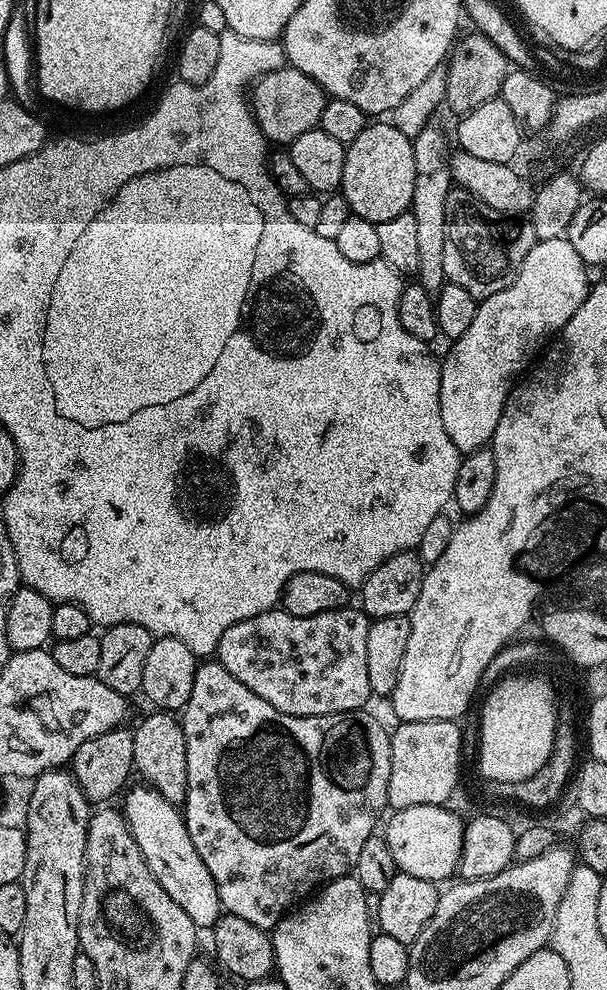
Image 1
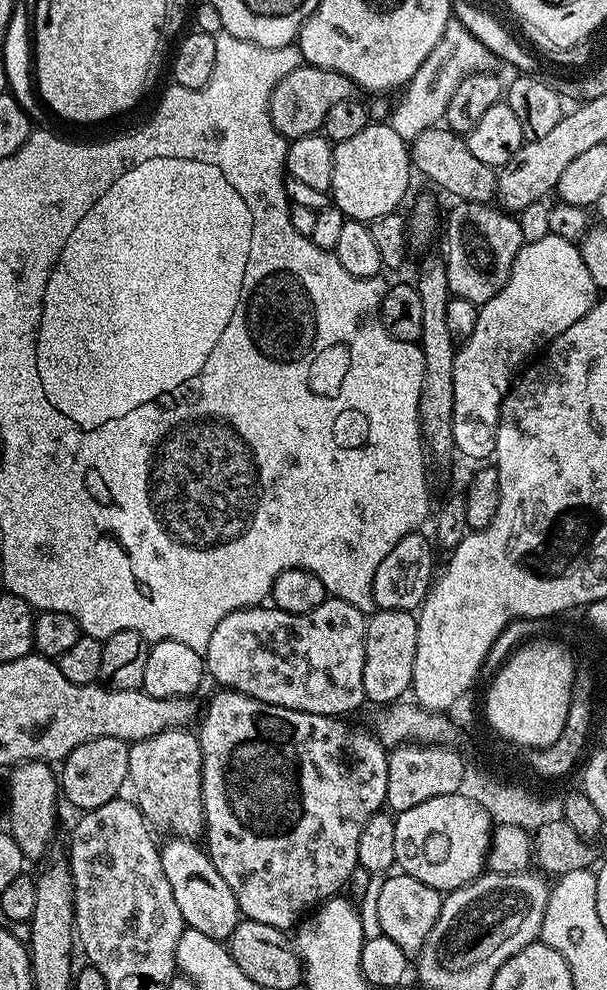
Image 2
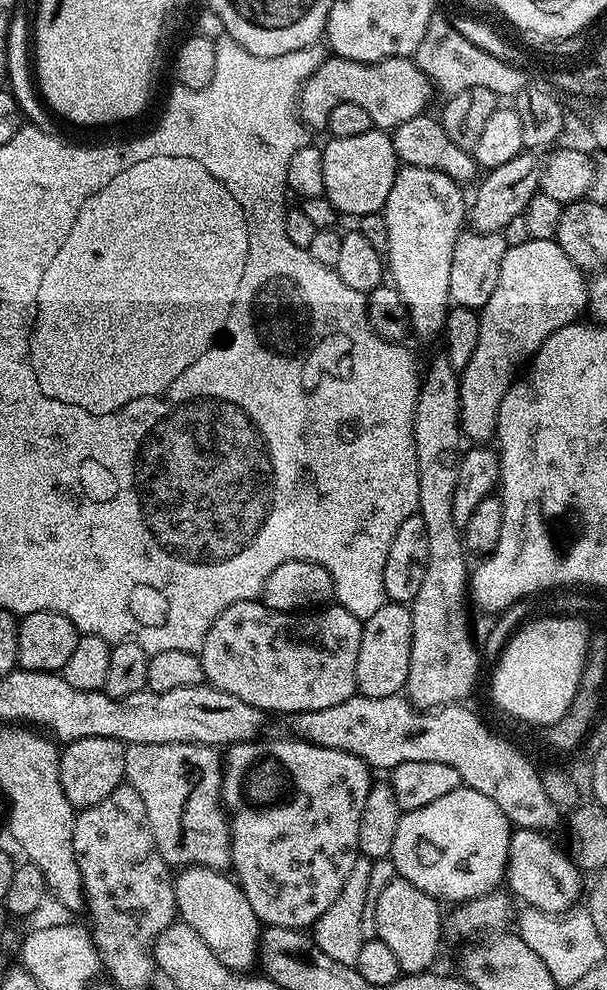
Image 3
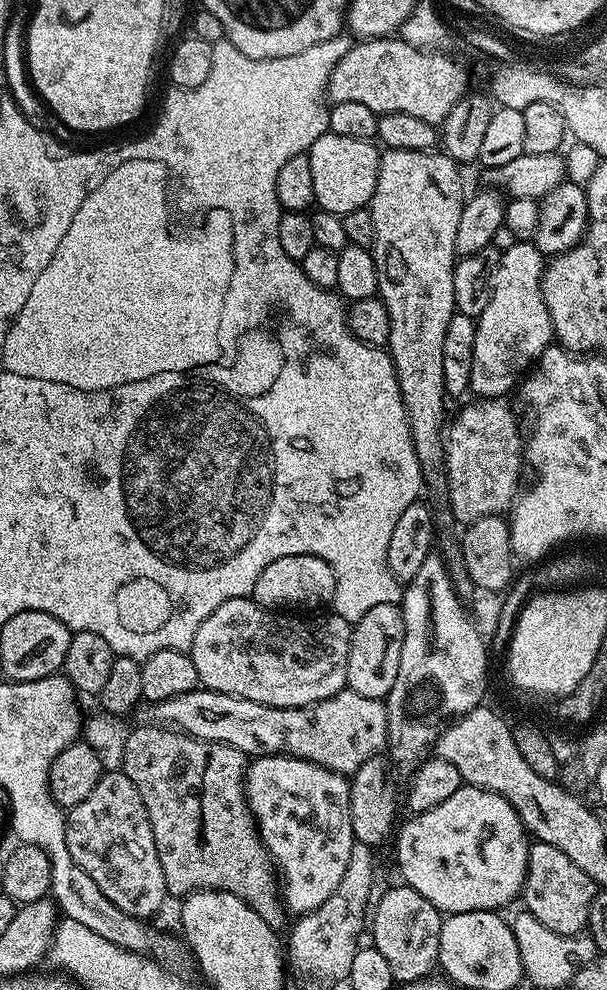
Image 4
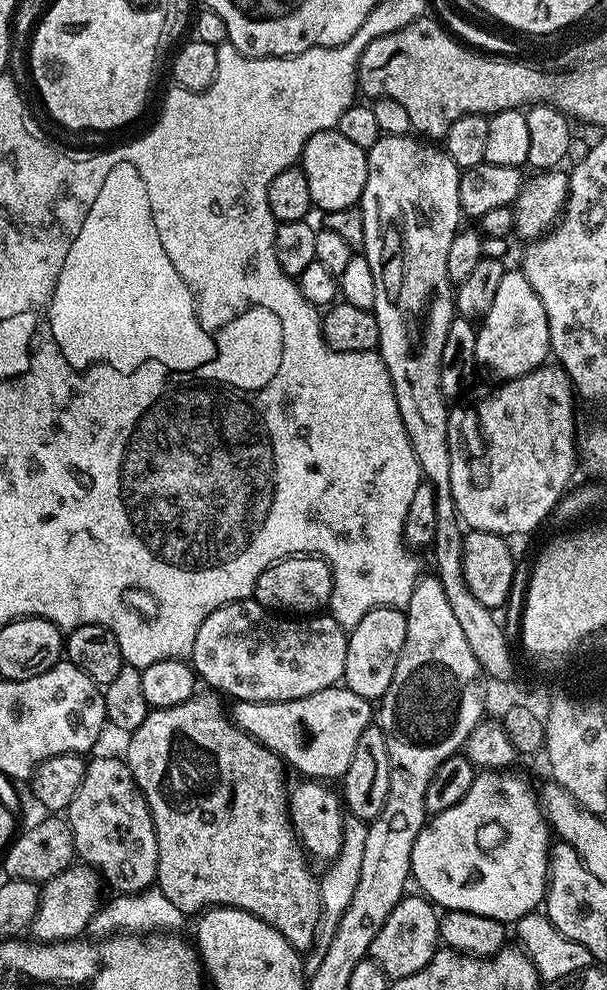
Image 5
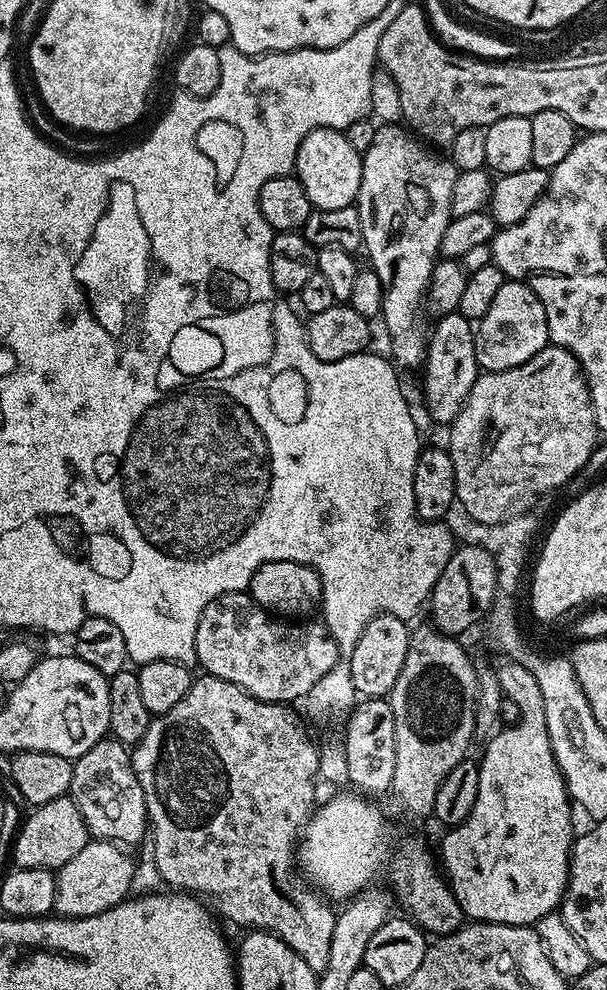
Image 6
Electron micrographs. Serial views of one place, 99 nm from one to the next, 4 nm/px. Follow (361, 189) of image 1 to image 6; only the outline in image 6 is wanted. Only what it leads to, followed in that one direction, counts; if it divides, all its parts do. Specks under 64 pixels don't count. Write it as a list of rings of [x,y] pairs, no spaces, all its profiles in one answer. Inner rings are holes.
[[[315,128],[302,138],[296,155],[294,175],[300,179],[306,190],[306,198],[310,198],[313,209],[342,210],[342,206],[356,204],[356,195],[360,192],[362,182],[362,154],[350,146],[350,142],[344,137],[343,131],[335,128]]]

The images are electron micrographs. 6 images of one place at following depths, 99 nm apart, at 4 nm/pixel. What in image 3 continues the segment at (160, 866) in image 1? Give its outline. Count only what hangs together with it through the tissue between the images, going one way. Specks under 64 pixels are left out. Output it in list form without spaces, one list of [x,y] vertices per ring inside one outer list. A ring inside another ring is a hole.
[[[182,868],[175,873],[176,911],[179,919],[197,932],[198,938],[214,950],[214,958],[232,972],[248,974],[257,967],[260,950],[260,919],[250,910],[246,894],[231,875],[214,868]]]

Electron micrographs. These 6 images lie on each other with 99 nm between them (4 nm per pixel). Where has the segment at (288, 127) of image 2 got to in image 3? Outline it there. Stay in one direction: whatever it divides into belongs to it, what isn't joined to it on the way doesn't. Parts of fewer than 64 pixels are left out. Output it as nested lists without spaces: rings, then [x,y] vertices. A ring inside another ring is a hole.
[[[339,54],[329,55],[310,74],[310,78],[300,88],[298,111],[300,121],[309,130],[327,129],[330,110],[342,102],[354,102],[370,114],[373,125],[380,130],[391,130],[410,122],[410,118],[425,115],[428,103],[434,97],[434,85],[428,75],[417,66],[415,59],[395,56],[379,60],[373,64],[363,64],[352,58],[342,58]]]

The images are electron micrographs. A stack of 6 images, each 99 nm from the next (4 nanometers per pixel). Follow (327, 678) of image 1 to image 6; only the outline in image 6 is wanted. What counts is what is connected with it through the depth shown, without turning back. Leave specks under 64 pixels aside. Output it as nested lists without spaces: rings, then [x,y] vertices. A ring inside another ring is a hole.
[[[247,591],[242,592],[224,592],[218,598],[214,598],[214,602],[210,602],[206,606],[206,610],[202,610],[202,614],[198,618],[198,626],[196,627],[196,664],[199,665],[207,675],[217,676],[226,682],[234,682],[234,686],[242,686],[242,690],[246,690],[254,698],[265,700],[271,704],[288,704],[292,700],[303,701],[307,697],[310,690],[314,690],[314,686],[318,682],[318,678],[326,678],[326,674],[330,674],[336,667],[336,660],[341,659],[338,646],[334,642],[334,638],[328,633],[328,627],[322,622],[316,624],[308,624],[312,622],[289,622],[284,618],[277,618],[273,613],[267,612],[261,604],[256,603]]]

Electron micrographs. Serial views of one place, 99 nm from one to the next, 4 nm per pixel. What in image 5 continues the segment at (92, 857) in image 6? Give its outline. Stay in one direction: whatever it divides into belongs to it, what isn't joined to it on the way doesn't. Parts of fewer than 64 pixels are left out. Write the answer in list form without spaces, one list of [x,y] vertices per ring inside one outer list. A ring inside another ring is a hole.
[[[83,862],[73,863],[62,874],[44,881],[40,890],[38,910],[30,925],[30,932],[37,941],[70,940],[81,935],[83,928],[91,925],[93,916],[101,907],[100,888],[102,880],[95,868]]]

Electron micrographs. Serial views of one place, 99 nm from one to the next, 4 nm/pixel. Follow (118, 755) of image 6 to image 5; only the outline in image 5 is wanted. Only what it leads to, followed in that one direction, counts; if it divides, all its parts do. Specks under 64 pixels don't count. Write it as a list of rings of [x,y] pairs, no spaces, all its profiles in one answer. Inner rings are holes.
[[[96,756],[85,763],[82,786],[78,786],[78,794],[70,802],[66,810],[66,819],[72,831],[72,841],[76,847],[76,856],[90,868],[95,868],[108,884],[120,894],[129,892],[145,892],[156,884],[158,870],[158,842],[154,834],[152,811],[148,809],[146,798],[136,784],[134,774],[130,774],[127,759],[116,756]]]

